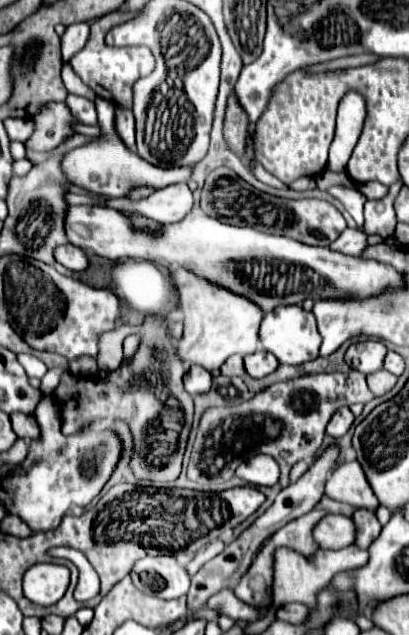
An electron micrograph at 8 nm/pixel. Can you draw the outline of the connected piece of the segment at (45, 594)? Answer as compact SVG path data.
M35 564L23 576L25 596L41 606L57 604L69 586L69 568L59 564Z

